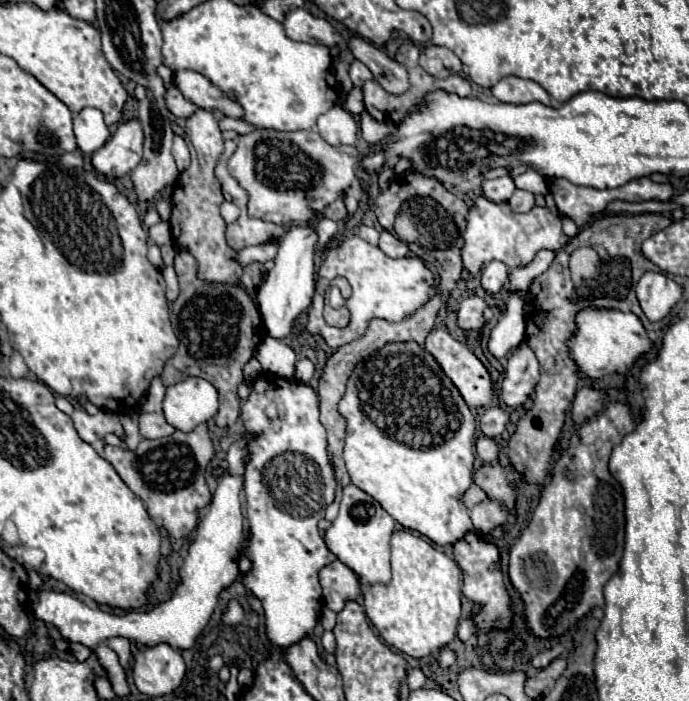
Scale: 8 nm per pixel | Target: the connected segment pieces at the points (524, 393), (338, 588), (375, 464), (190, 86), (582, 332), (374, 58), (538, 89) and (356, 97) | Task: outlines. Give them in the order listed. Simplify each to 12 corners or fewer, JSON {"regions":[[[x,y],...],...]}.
{"regions":[[[526,342],[508,358],[502,400],[522,406],[538,382],[540,364]],[[340,560],[320,570],[324,604],[336,614],[362,592]],[[424,346],[358,362],[354,486],[440,546],[474,530],[476,418]],[[194,70],[174,72],[186,100],[226,116],[242,118],[242,106],[218,94]],[[588,306],[566,340],[592,380],[652,348],[632,312]],[[360,36],[348,48],[386,92],[410,86],[406,70]],[[506,76],[492,86],[500,102],[546,102],[550,94],[534,80]],[[354,86],[348,92],[344,108],[358,116],[364,112],[362,90]]]}

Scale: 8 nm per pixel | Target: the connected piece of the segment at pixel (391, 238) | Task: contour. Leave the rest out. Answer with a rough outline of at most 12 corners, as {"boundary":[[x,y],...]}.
{"boundary":[[380,234],[380,248],[390,258],[410,256],[408,246],[394,234]]}

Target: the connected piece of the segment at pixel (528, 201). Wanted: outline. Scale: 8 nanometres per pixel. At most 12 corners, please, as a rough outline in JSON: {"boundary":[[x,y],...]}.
{"boundary":[[514,190],[508,204],[514,212],[530,212],[534,194]]}

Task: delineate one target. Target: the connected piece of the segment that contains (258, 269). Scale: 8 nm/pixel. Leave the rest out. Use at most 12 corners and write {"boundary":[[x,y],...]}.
{"boundary":[[260,264],[244,268],[240,282],[250,294],[262,282],[264,276]]}

